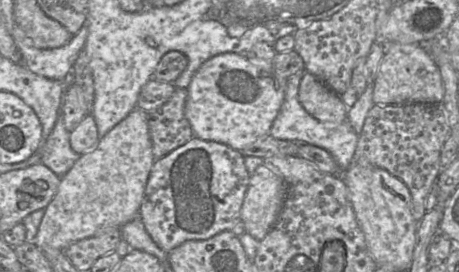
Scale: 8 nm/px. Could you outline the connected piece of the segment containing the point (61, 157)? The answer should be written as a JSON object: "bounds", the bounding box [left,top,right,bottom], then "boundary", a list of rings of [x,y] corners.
{"bounds":[40,112,80,177],"boundary":[[[60,112],[52,131],[40,146],[41,163],[59,177],[65,175],[80,156],[72,150],[69,134]]]}

